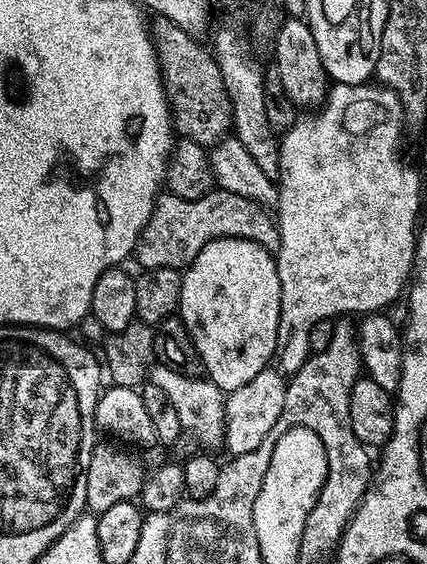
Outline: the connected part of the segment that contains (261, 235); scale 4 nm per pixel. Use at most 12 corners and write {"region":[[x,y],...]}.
{"region":[[165,191],[141,229],[142,270],[184,270],[220,237],[276,254],[277,222],[242,195]]}

